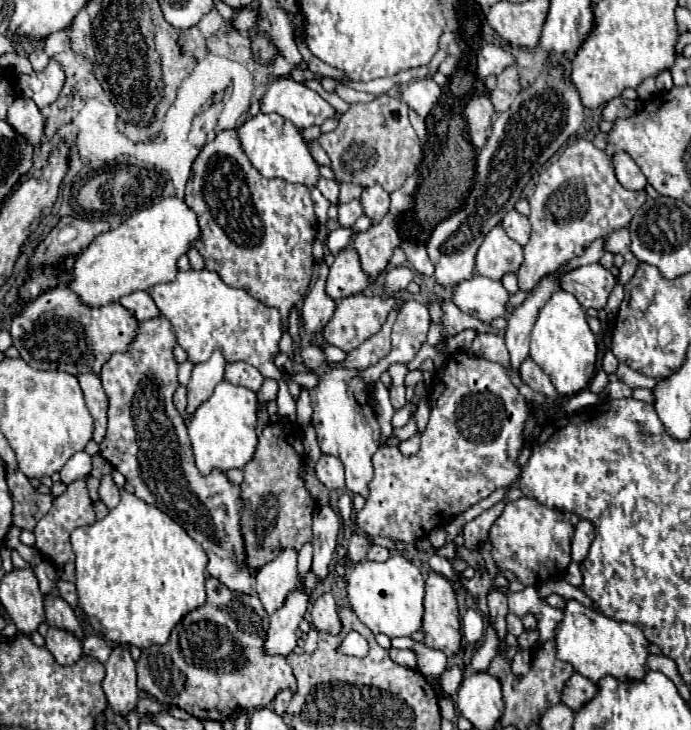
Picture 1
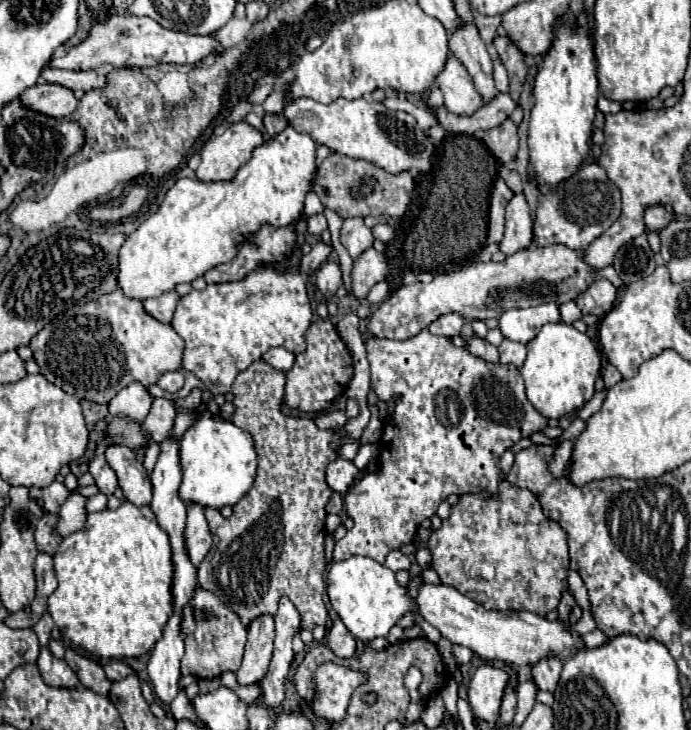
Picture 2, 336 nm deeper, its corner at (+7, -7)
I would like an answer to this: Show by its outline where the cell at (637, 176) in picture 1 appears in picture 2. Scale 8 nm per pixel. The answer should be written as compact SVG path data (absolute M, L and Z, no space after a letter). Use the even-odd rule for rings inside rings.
M654 206L654 208L646 208L646 216L644 216L644 222L646 222L646 228L648 230L664 230L670 222L674 222L674 214L672 212L666 212L662 206Z

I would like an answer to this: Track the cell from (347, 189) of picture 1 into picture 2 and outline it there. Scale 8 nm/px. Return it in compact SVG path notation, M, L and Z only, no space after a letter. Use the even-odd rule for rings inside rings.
M316 214L308 218L308 232L310 234L322 234L326 230L326 218L324 214Z

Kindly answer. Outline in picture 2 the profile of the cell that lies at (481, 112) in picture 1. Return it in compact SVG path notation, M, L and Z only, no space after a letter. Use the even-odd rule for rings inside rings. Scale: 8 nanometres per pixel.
M506 120L504 124L500 124L492 130L486 130L484 132L484 144L502 162L512 162L516 158L516 152L518 152L516 124L512 120Z

